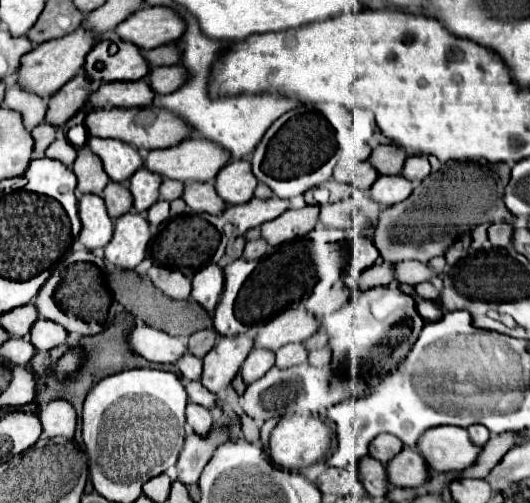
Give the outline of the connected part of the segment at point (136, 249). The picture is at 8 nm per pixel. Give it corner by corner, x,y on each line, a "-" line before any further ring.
128,212
116,220
114,236
104,248
104,258
118,268
136,268
148,250
150,226
144,214

